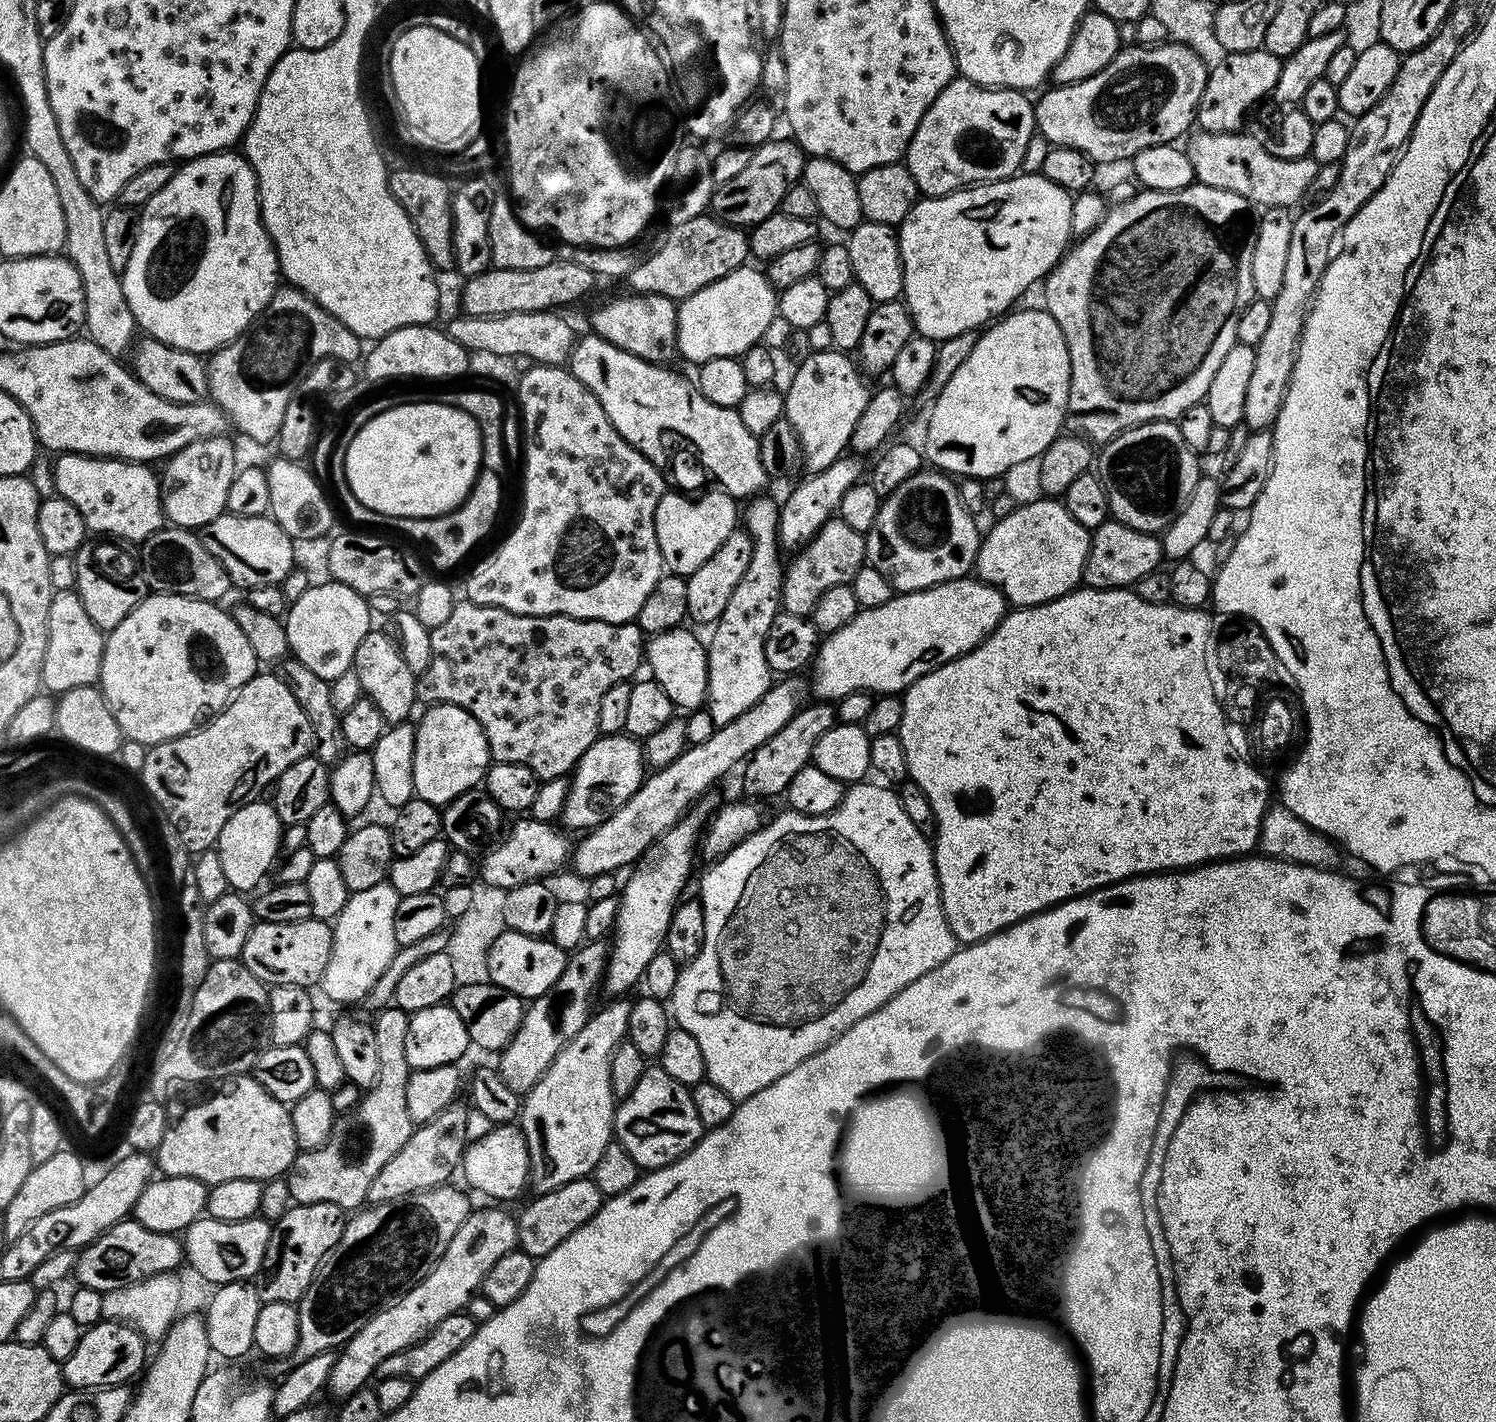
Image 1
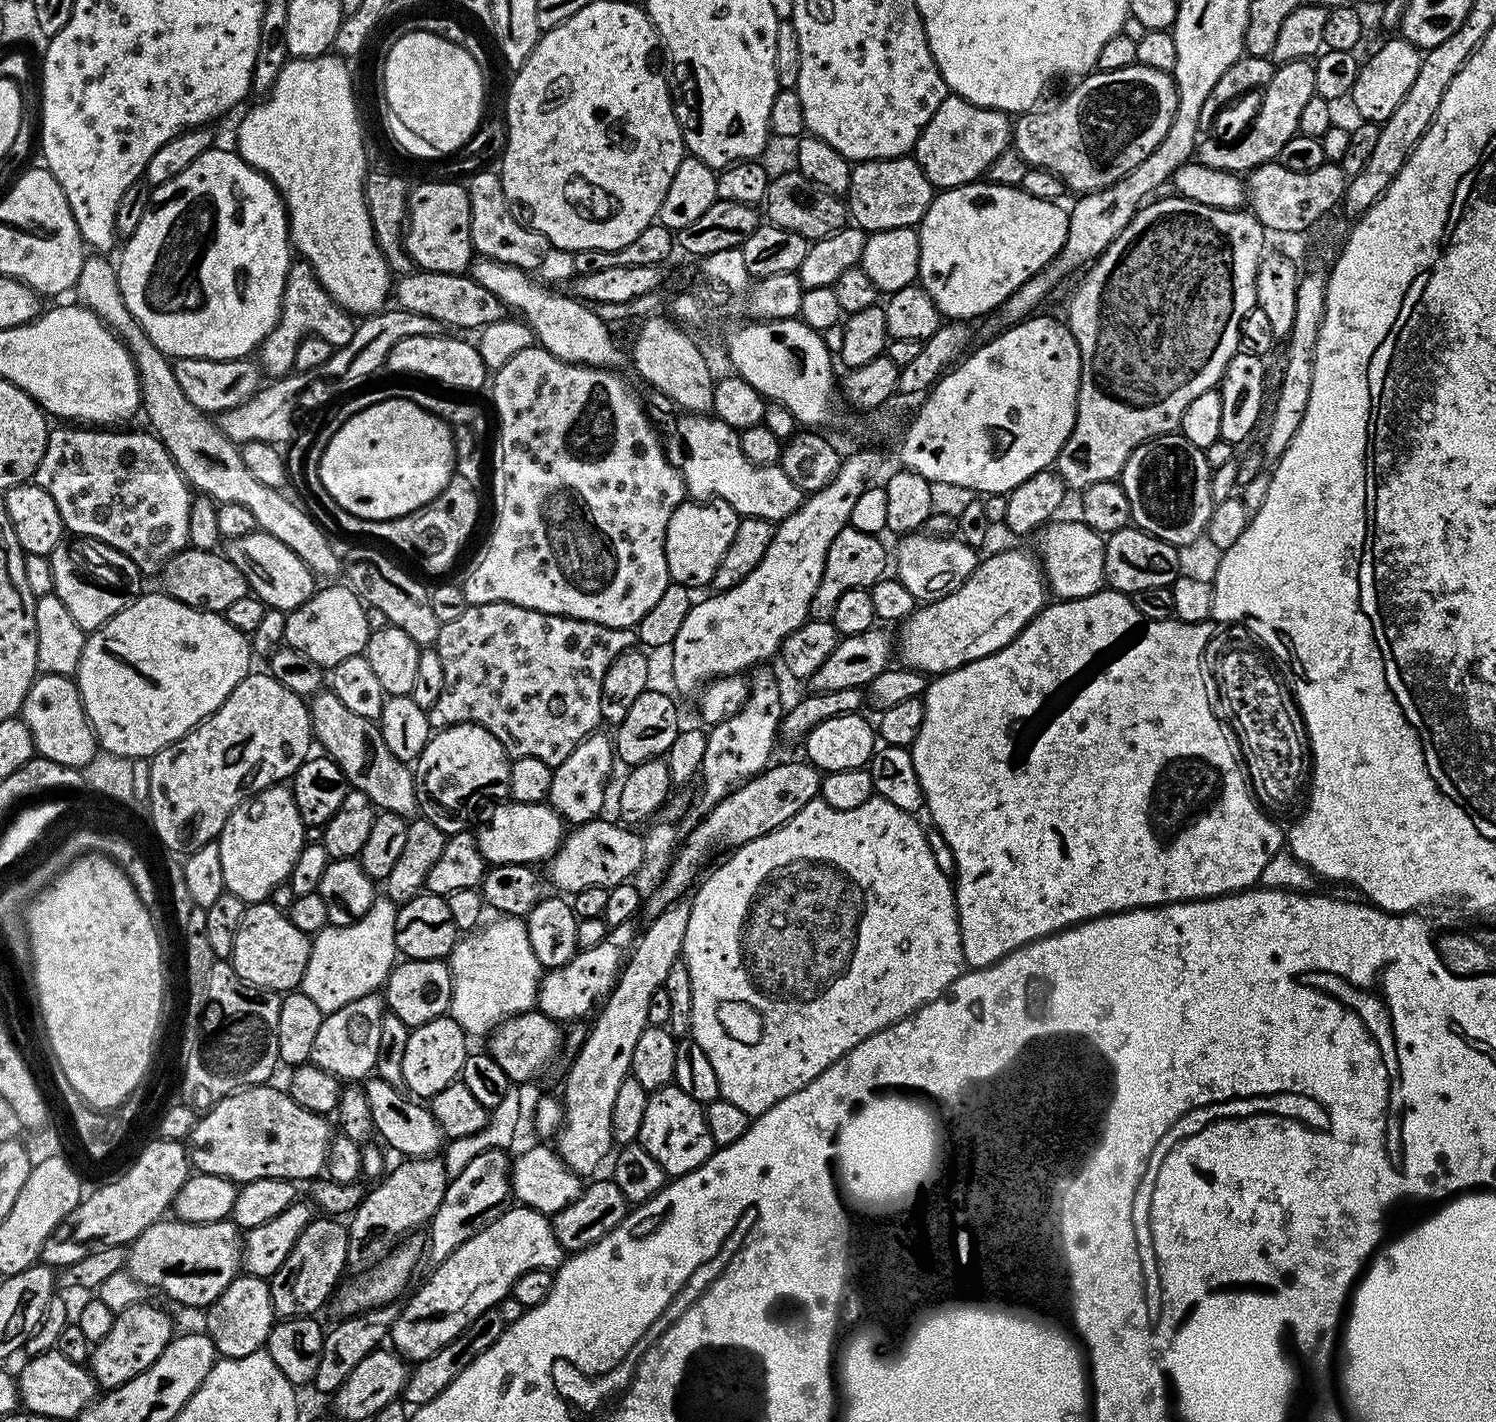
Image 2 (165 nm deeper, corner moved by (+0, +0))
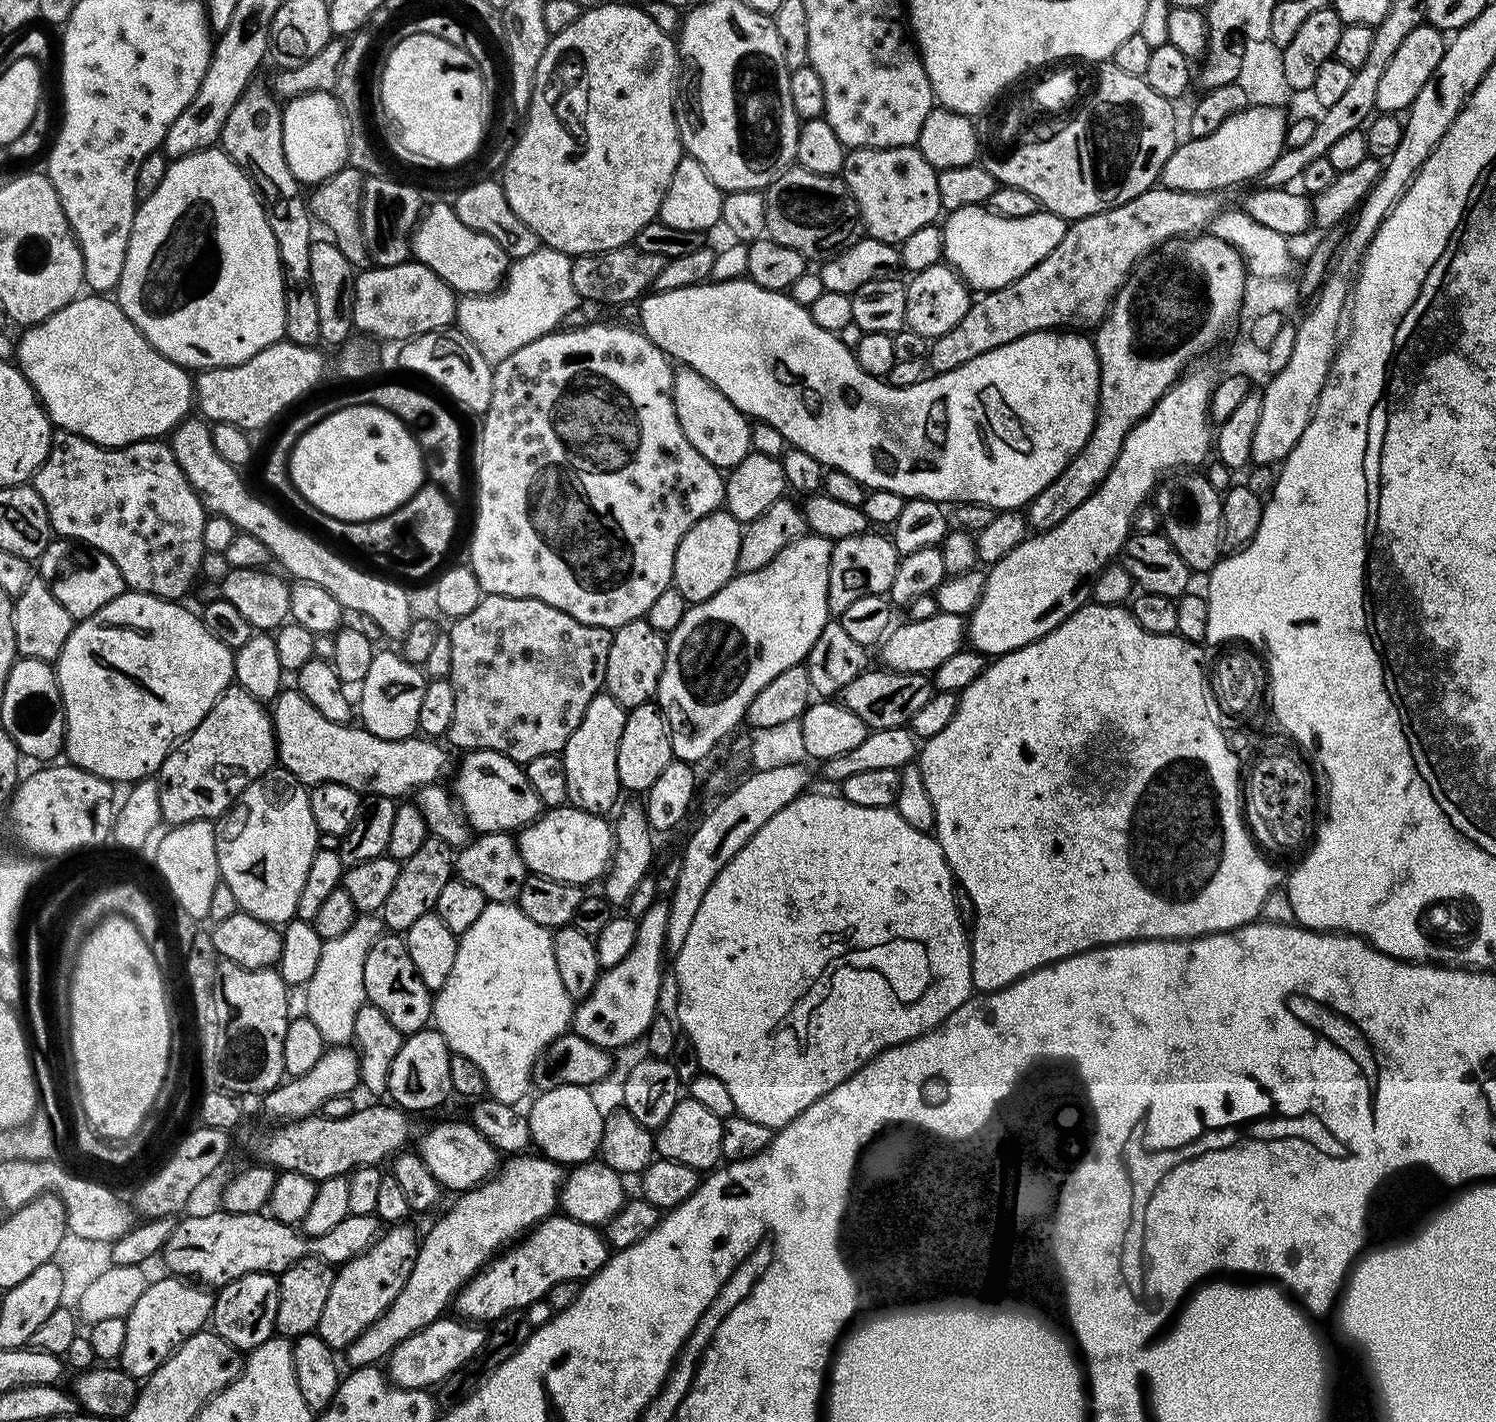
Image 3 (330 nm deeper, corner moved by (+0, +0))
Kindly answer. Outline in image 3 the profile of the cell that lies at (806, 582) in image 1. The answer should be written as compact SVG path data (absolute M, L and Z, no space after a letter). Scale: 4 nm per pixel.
M869 530L833 543L828 579L828 610L833 617L840 617L851 604L858 602L858 598L883 596L890 592L901 557L891 539L876 532L879 531Z

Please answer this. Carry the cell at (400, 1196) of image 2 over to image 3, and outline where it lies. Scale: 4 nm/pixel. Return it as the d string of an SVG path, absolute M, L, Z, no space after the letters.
M393 1223L366 1251L336 1268L336 1281L330 1286L326 1310L322 1310L315 1330L315 1335L320 1336L326 1346L346 1350L354 1338L369 1328L391 1306L394 1298L402 1294L406 1278L410 1278L410 1270L414 1270L418 1247L418 1232L416 1236L409 1224Z

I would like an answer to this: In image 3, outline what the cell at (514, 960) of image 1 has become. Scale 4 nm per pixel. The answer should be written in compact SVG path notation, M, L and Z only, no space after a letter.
M657 902L646 910L636 925L634 946L622 962L600 973L594 990L585 1000L575 1005L571 1031L577 1036L594 1042L594 1046L617 1050L641 1039L652 1019L658 1015L660 983L664 980L664 956L666 957L667 903Z

